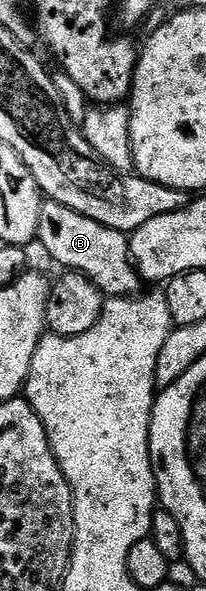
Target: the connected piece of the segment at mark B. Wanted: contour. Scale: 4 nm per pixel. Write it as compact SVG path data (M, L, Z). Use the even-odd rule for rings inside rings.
M43 202L37 242L66 271L87 275L106 297L134 297L144 287L144 280L130 255L127 232L108 229L59 203Z

